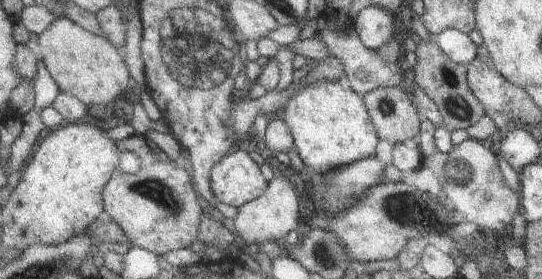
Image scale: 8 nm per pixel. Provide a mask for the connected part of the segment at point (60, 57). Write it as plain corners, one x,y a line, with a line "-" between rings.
62,17
39,34
38,41
42,47
43,61
62,92
75,95
86,105
96,103
103,106
118,97
126,98
130,92
131,73
122,50
104,35
99,36
84,29
78,22

